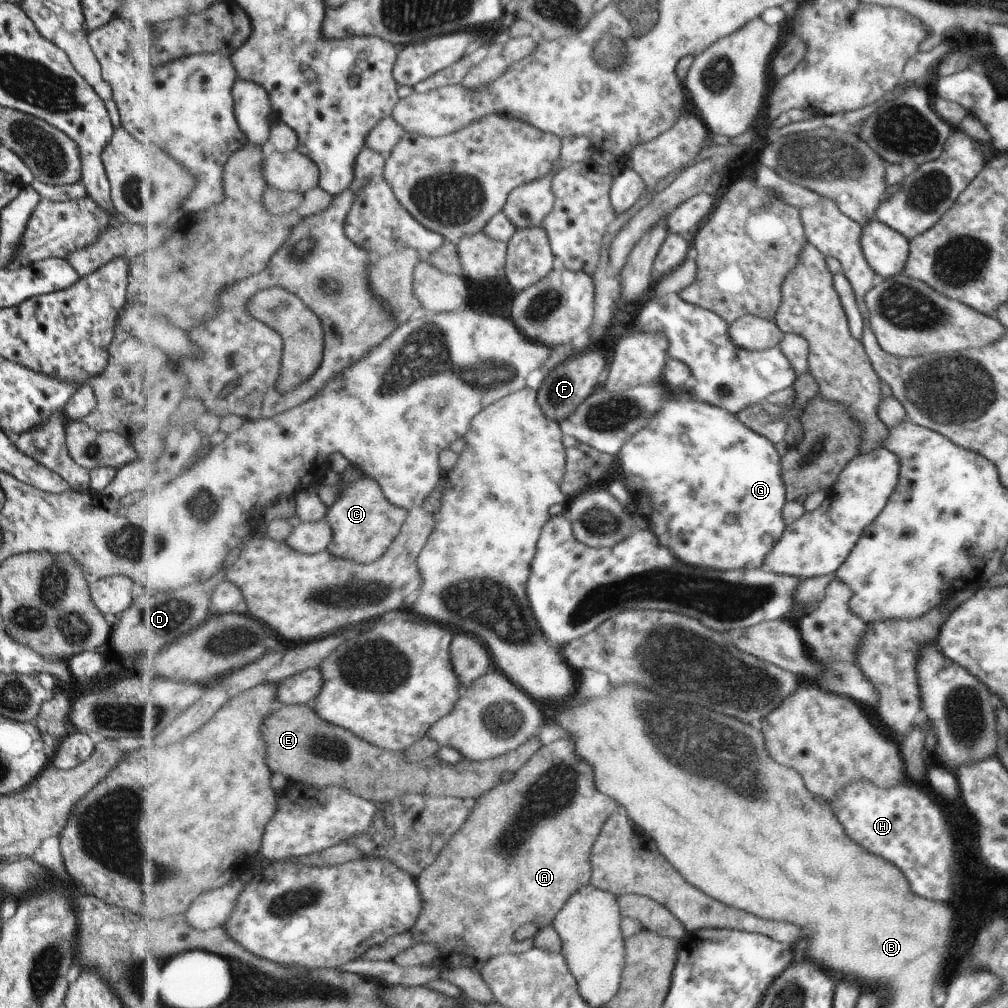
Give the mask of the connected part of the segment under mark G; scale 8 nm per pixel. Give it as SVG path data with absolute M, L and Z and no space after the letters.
M689 396L671 399L663 403L641 432L626 442L620 454L627 488L633 494L651 494L655 508L651 520L657 524L653 532L687 566L719 571L761 569L786 531L783 509L788 498L782 457L766 436L751 430L737 414L723 407L691 400Z

